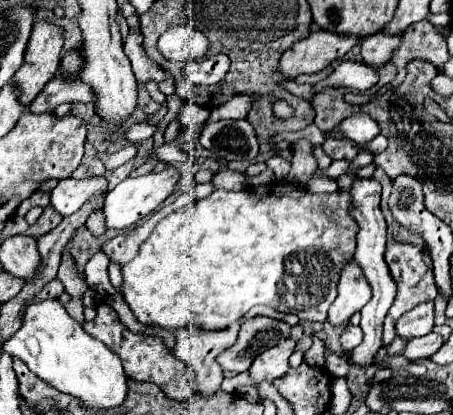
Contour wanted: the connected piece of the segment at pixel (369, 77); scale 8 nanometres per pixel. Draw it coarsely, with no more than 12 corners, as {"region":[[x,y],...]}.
{"region":[[340,62],[314,84],[314,94],[328,86],[366,92],[378,72],[366,64]]}

